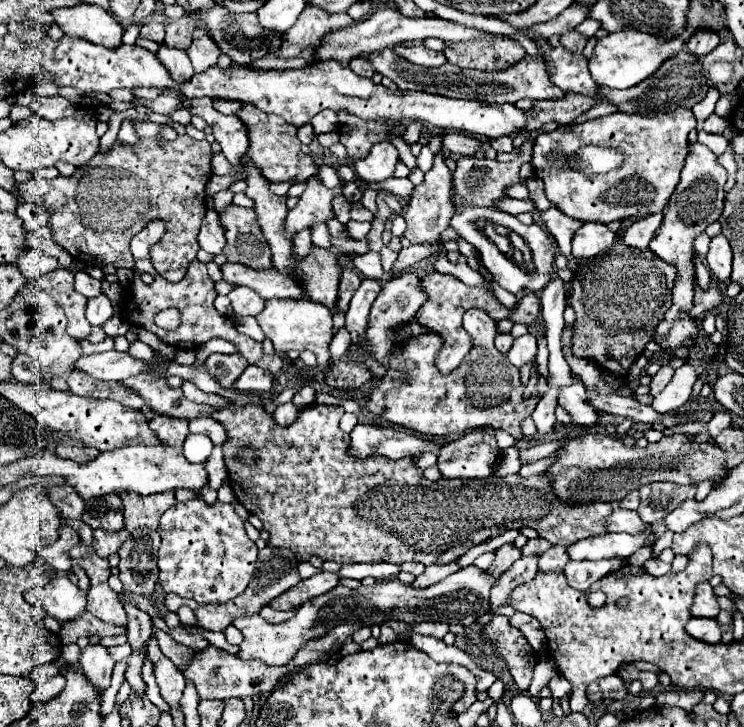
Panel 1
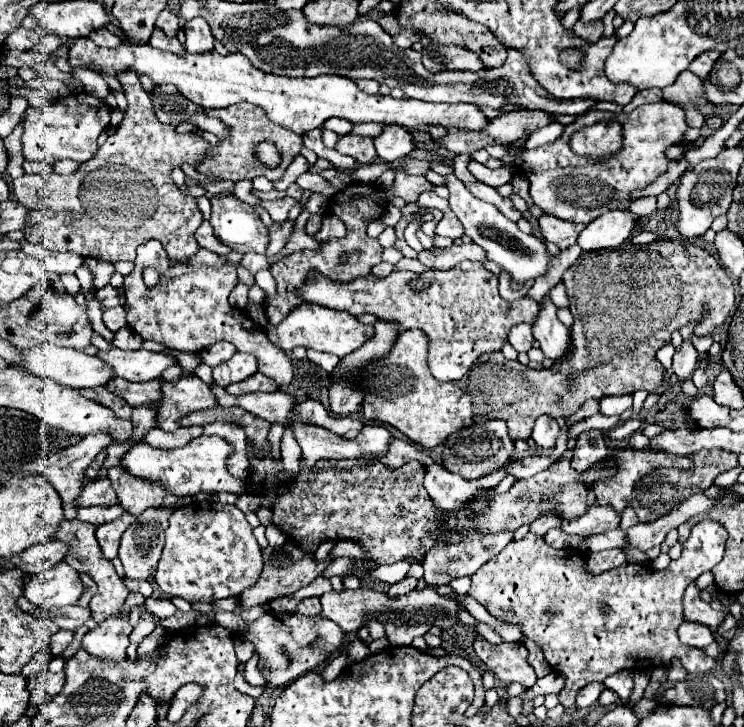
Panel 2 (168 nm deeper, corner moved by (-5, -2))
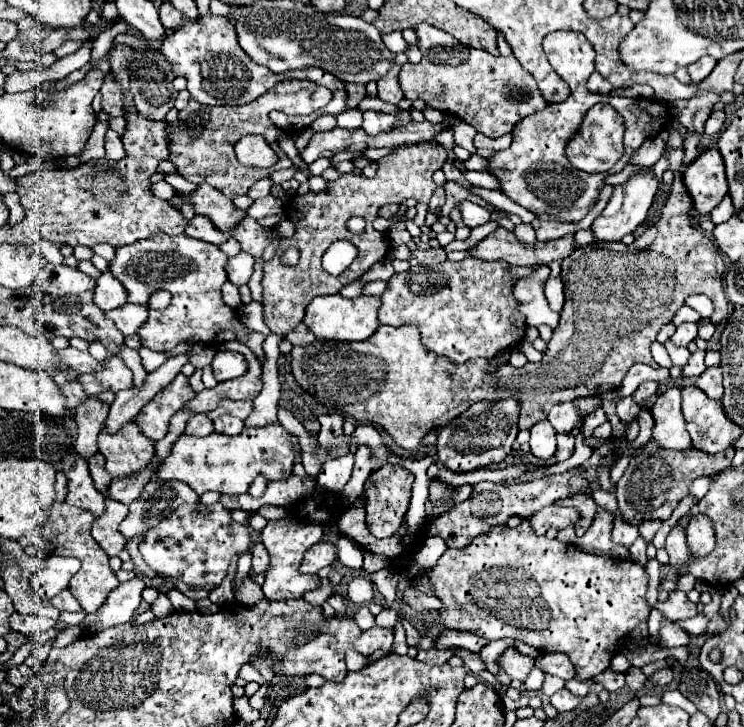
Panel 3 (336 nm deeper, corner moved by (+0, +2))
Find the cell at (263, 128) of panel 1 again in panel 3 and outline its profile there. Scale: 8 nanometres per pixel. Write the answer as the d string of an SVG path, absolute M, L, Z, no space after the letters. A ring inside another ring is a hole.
M260 96L251 104L245 106L201 106L199 102L191 100L177 116L177 122L167 124L167 140L169 140L169 158L175 164L177 172L193 182L193 184L211 184L217 190L221 190L227 198L243 196L247 190L263 178L269 177L271 172L279 168L291 168L293 162L287 158L287 154L279 148L277 136L281 134L275 124L271 124L267 116L267 96ZM257 134L263 136L265 142L277 152L277 164L269 168L255 168L245 166L237 160L233 150L233 140L239 140L241 136Z

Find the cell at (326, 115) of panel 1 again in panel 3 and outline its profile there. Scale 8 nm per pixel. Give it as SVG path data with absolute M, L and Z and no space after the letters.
M355 108L355 110L347 110L347 112L339 114L337 124L341 128L359 128L361 126L361 112Z

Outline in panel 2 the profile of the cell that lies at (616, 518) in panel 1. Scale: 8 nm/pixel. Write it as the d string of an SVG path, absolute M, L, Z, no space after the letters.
M600 504L590 506L584 516L562 524L564 532L580 534L580 536L602 534L614 528L620 528L620 514L612 506L600 506Z

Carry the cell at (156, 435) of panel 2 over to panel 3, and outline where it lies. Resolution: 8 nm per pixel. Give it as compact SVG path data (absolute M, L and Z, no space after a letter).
M205 414L191 416L189 424L185 428L185 434L191 434L191 436L207 436L211 432L213 432L213 420L207 418Z

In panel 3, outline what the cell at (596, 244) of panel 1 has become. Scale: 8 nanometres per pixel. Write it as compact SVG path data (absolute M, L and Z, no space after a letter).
M653 168L637 170L637 172L633 172L633 176L625 184L617 184L613 188L613 194L611 194L609 202L607 202L607 208L603 210L603 214L591 226L595 238L617 242L625 234L631 234L647 218L647 212L653 204L653 198L657 194L657 190L659 190L659 178L655 176Z

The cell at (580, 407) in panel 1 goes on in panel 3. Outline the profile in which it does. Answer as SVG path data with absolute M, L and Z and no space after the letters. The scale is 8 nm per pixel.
M535 266L527 278L515 284L515 298L521 302L521 312L528 326L548 325L556 328L560 314L552 311L544 294L545 282L549 278L549 266Z

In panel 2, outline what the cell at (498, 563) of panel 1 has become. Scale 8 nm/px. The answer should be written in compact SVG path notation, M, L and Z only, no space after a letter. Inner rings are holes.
M702 520L698 526L692 528L690 538L684 544L682 556L666 570L650 572L650 566L642 564L626 564L614 570L606 570L598 576L590 576L584 572L584 554L580 550L564 548L556 550L540 536L528 532L522 540L514 540L504 548L498 556L488 560L482 568L472 574L472 586L468 594L478 600L492 616L520 624L526 638L534 640L542 652L546 662L566 678L566 686L560 692L560 704L564 708L576 708L576 694L580 688L594 680L604 680L624 668L628 670L646 670L654 666L668 666L674 658L688 670L688 674L708 674L716 668L716 658L706 656L702 648L686 646L678 638L678 626L684 622L684 608L682 608L682 594L702 572L712 570L724 554L726 532L714 520ZM602 604L608 604L608 612L602 612Z

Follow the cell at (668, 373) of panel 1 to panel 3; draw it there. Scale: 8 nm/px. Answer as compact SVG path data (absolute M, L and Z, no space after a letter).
M687 322L687 324L681 324L677 328L677 332L671 336L671 340L677 344L677 346L687 346L691 340L695 340L697 336L697 324L693 322Z

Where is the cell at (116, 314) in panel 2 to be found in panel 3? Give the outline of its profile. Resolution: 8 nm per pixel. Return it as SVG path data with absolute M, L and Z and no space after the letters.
M125 304L121 308L105 312L105 316L115 322L115 326L123 332L123 336L135 334L149 318L147 306L141 306L141 304Z

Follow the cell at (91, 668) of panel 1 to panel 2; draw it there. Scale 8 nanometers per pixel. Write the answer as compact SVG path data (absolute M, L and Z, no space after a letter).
M130 594L122 608L122 616L116 620L106 620L104 624L98 624L96 630L90 630L82 640L82 648L90 656L100 660L110 662L126 660L126 648L130 644L128 634L132 632L132 626L126 622L126 614L130 612L132 606L142 602L144 602L142 594Z

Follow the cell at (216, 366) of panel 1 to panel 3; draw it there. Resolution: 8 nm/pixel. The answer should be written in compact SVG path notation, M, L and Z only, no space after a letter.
M219 350L213 358L213 374L219 382L225 382L225 380L233 380L233 378L239 378L247 372L247 362L245 362L245 356L243 354L237 354L237 352L227 352L227 350Z

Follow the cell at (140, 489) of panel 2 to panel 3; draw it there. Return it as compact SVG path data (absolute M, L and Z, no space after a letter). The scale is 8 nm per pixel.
M127 422L117 434L99 432L99 452L107 460L107 472L113 478L123 478L149 466L155 442L147 440L135 422Z

